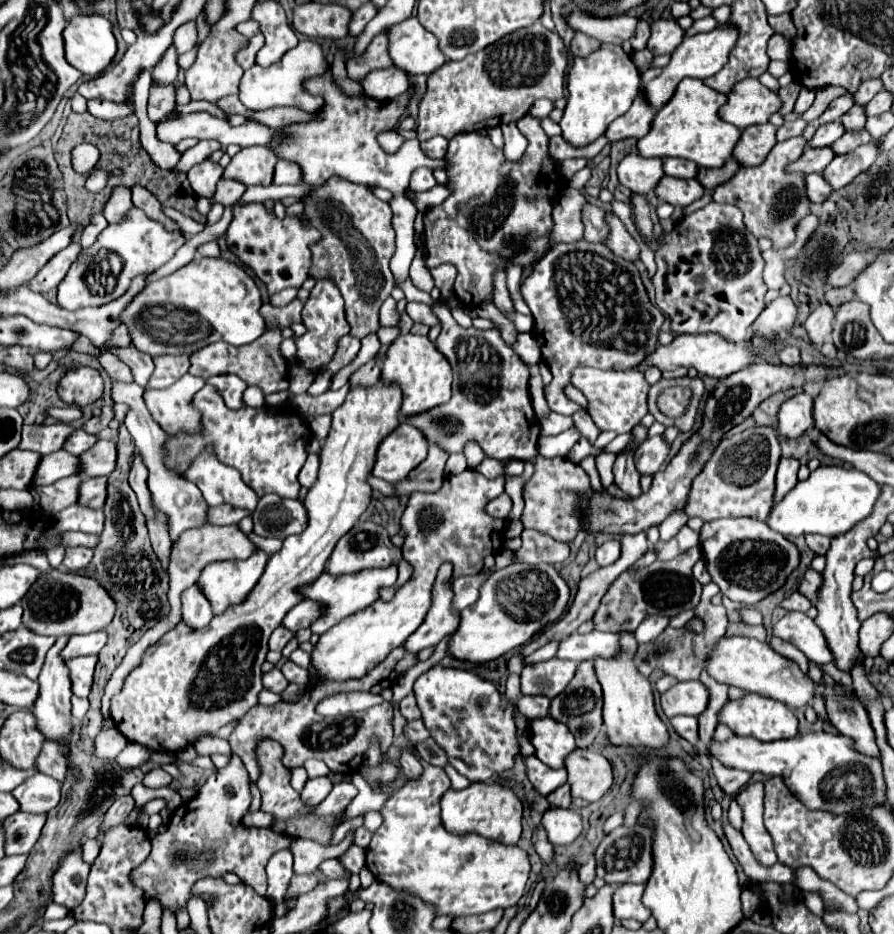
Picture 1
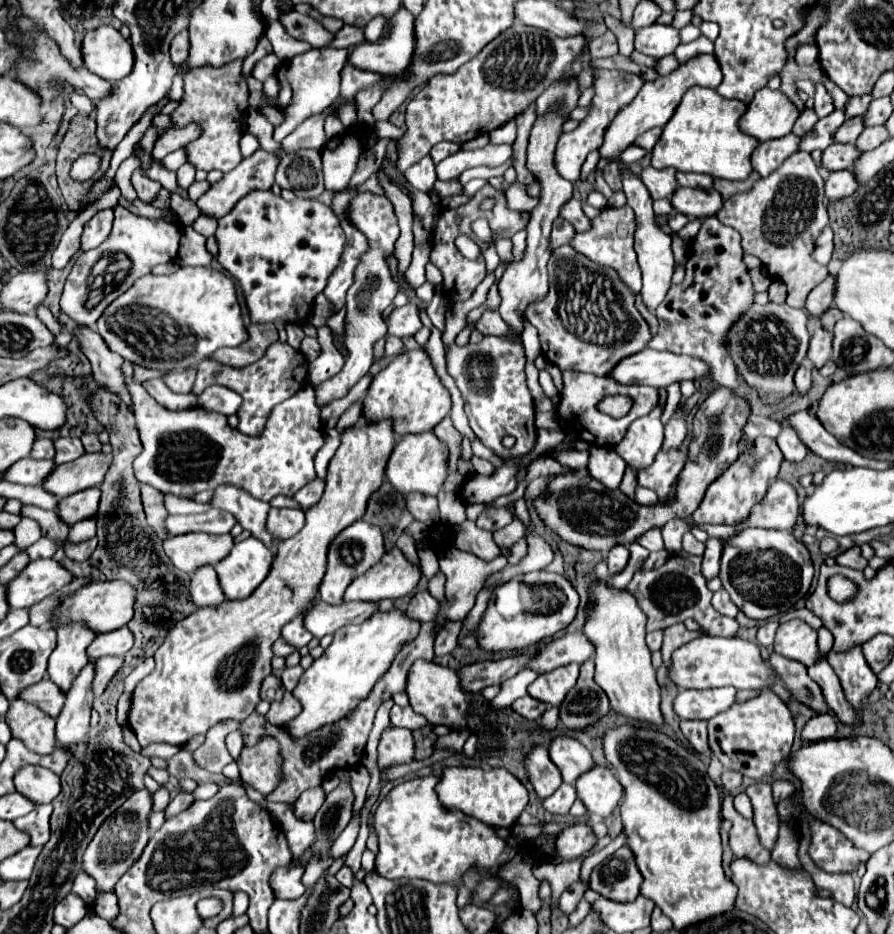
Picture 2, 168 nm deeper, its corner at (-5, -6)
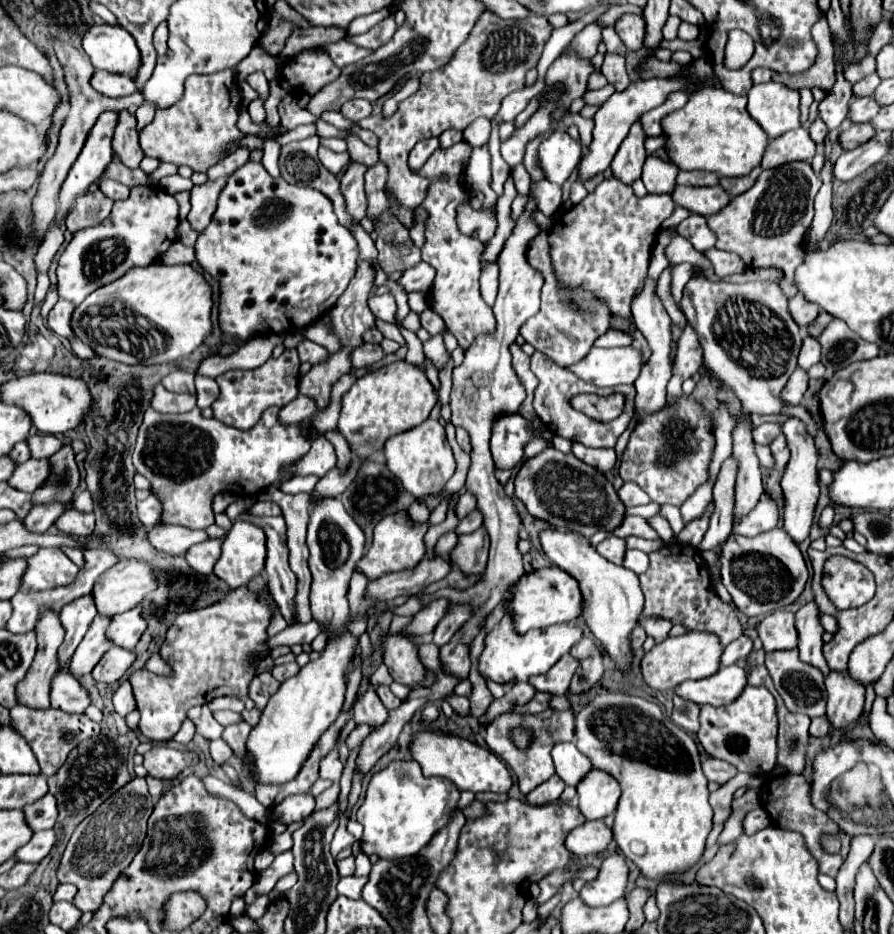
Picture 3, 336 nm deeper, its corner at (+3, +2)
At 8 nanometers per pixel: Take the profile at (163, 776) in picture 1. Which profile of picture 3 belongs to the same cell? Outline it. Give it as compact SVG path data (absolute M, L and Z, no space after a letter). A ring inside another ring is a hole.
M154 746L144 754L144 768L150 776L160 780L174 780L190 762L196 764L192 752L180 752L168 746Z

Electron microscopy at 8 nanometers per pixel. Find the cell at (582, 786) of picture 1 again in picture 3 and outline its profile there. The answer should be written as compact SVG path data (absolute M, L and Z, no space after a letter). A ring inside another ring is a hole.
M592 768L590 776L582 778L582 784L578 784L576 790L580 812L586 816L586 820L600 820L608 814L614 814L620 798L620 786L618 780L610 774Z

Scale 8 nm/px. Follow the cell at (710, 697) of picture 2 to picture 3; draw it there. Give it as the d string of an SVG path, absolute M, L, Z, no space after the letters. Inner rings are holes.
M732 664L718 670L718 674L710 678L682 682L678 688L674 688L674 692L682 700L690 700L698 706L702 704L726 706L740 696L744 686L746 686L746 672L740 666Z

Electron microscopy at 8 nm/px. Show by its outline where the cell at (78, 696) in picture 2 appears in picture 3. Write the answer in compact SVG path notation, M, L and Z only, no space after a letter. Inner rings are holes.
M96 616L90 630L86 632L84 640L80 642L80 646L76 648L72 660L70 660L70 672L74 676L86 676L92 672L92 668L98 664L98 660L102 658L102 654L112 646L112 642L106 640L104 632L108 628L110 618L104 616Z

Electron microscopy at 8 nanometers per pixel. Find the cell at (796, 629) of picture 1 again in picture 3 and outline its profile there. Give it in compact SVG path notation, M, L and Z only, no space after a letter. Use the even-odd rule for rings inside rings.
M776 610L766 616L758 626L758 638L766 652L798 648L798 630L794 628L794 614Z

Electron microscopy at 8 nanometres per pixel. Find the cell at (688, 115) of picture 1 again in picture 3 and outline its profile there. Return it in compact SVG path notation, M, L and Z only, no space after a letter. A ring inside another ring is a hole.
M720 86L702 88L702 92L694 92L694 96L688 94L686 106L662 118L662 134L666 136L664 148L668 152L668 158L676 166L680 166L680 170L708 170L716 172L718 176L746 176L752 168L760 164L764 148L768 146L766 132L760 128L760 124L754 122L754 118L746 110L746 96L734 96Z

